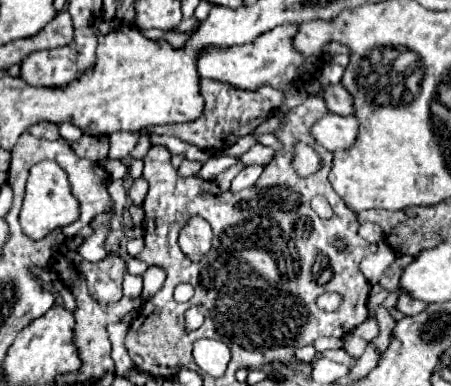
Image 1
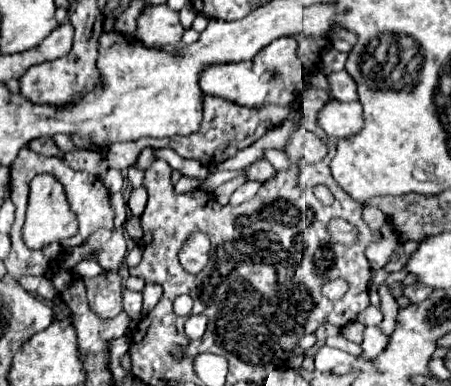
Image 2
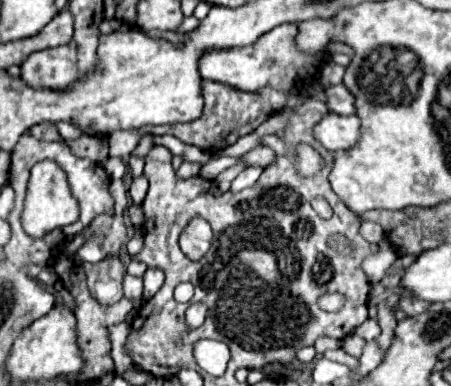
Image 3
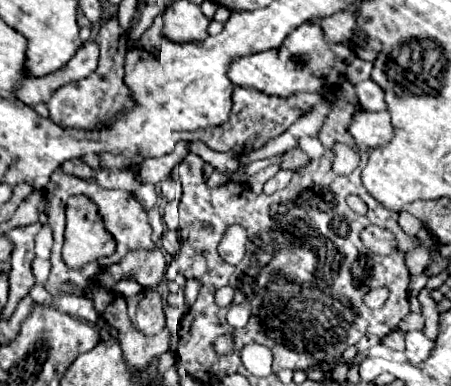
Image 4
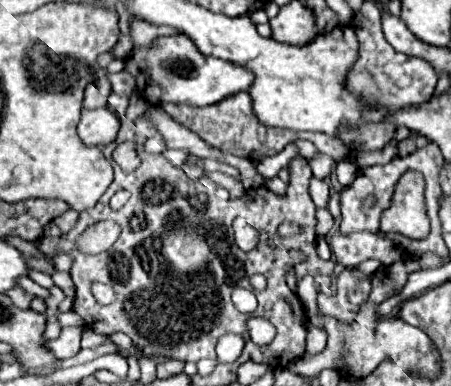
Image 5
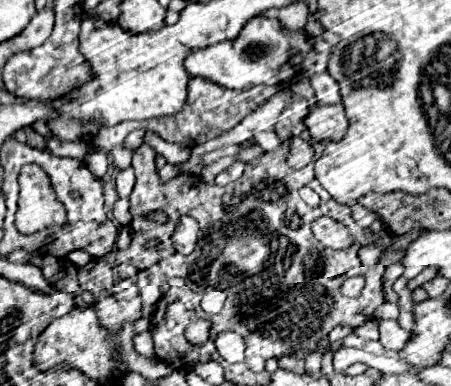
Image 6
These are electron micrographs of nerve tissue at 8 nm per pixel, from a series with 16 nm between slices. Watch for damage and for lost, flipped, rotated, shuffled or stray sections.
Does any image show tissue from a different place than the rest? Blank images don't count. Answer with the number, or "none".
none

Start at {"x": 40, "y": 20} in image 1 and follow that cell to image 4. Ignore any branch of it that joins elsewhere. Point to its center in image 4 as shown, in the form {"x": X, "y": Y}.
{"x": 47, "y": 14}

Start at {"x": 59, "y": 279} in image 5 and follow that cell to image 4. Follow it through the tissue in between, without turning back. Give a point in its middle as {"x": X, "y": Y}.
{"x": 418, "y": 283}

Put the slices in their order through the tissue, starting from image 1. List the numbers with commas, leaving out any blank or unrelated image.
1, 3, 2, 4, 6, 5

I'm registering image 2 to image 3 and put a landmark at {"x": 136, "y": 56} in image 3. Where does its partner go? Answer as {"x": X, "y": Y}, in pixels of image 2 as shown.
{"x": 135, "y": 69}

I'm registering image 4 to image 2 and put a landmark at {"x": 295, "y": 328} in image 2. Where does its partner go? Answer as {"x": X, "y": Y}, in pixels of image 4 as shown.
{"x": 337, "y": 339}

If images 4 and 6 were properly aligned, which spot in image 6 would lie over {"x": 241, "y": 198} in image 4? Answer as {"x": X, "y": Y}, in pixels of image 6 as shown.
{"x": 193, "y": 189}

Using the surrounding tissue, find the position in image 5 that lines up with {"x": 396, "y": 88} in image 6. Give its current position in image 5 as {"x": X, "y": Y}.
{"x": 28, "y": 95}

